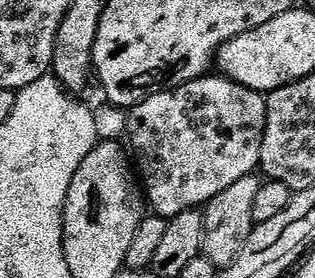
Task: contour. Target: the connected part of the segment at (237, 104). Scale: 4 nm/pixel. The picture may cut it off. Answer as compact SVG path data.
M223 76L212 77L195 78L173 90L163 90L146 100L142 100L137 106L131 107L127 111L129 142L127 142L127 145L130 147L131 157L134 159L134 170L138 175L139 185L142 187L143 197L155 217L170 220L187 210L199 210L207 207L208 203L214 200L214 196L226 192L226 188L230 188L230 184L235 184L238 180L242 180L242 176L250 176L257 173L260 164L260 153L262 152L262 136L266 132L266 104L268 99L261 91L246 88L229 78Z

